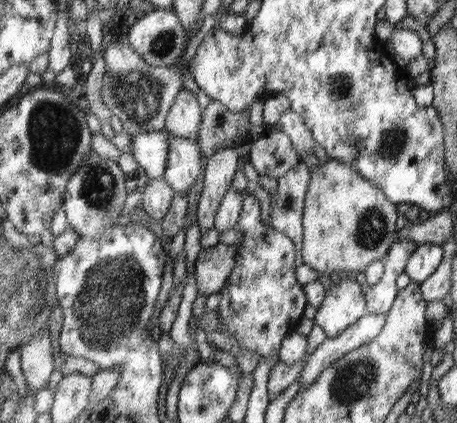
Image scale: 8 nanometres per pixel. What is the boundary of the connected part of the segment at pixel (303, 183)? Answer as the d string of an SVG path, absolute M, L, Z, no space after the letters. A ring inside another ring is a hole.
M300 161L289 173L277 180L278 187L275 196L271 195L271 206L269 222L272 224L272 228L277 230L279 234L284 233L291 238L295 247L295 267L296 278L299 284L303 287L307 283L318 281L317 272L311 268L311 265L307 265L302 257L302 246L304 243L305 235L305 201L307 188L310 187L311 169L306 166L303 161Z

